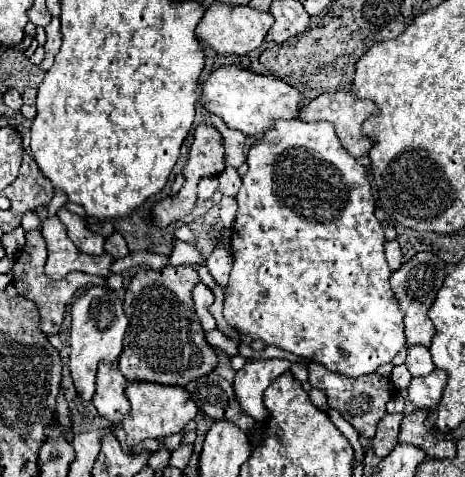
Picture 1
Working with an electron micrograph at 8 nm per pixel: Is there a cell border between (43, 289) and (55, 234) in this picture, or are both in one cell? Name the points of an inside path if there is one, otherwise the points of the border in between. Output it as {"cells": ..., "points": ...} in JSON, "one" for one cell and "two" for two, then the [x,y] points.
{"cells":"two","points":[[40,230],[40,235],[43,235],[48,254],[44,267],[48,279],[59,281],[74,272],[97,275],[106,279]]}

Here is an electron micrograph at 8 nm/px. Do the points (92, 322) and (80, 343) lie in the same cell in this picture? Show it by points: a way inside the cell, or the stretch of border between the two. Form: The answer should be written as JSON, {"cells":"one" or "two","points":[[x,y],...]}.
{"cells":"one","points":[[81,332]]}

